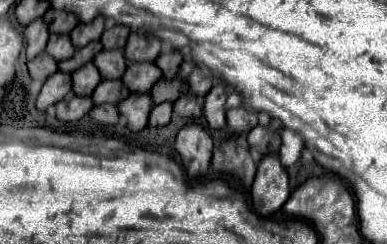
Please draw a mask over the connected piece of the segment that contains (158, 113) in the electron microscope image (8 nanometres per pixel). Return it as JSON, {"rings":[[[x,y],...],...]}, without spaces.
{"rings":[[[159,103],[153,107],[151,115],[149,115],[149,125],[167,125],[169,119],[171,119],[171,109],[173,109],[173,103]]]}

